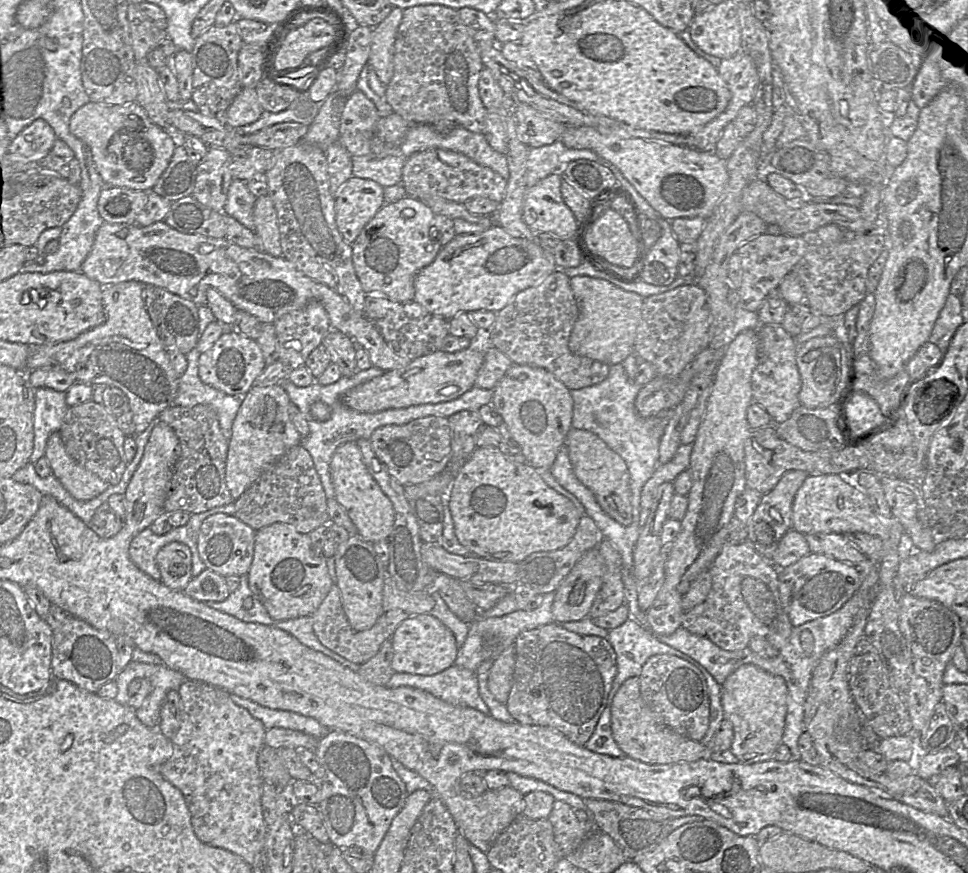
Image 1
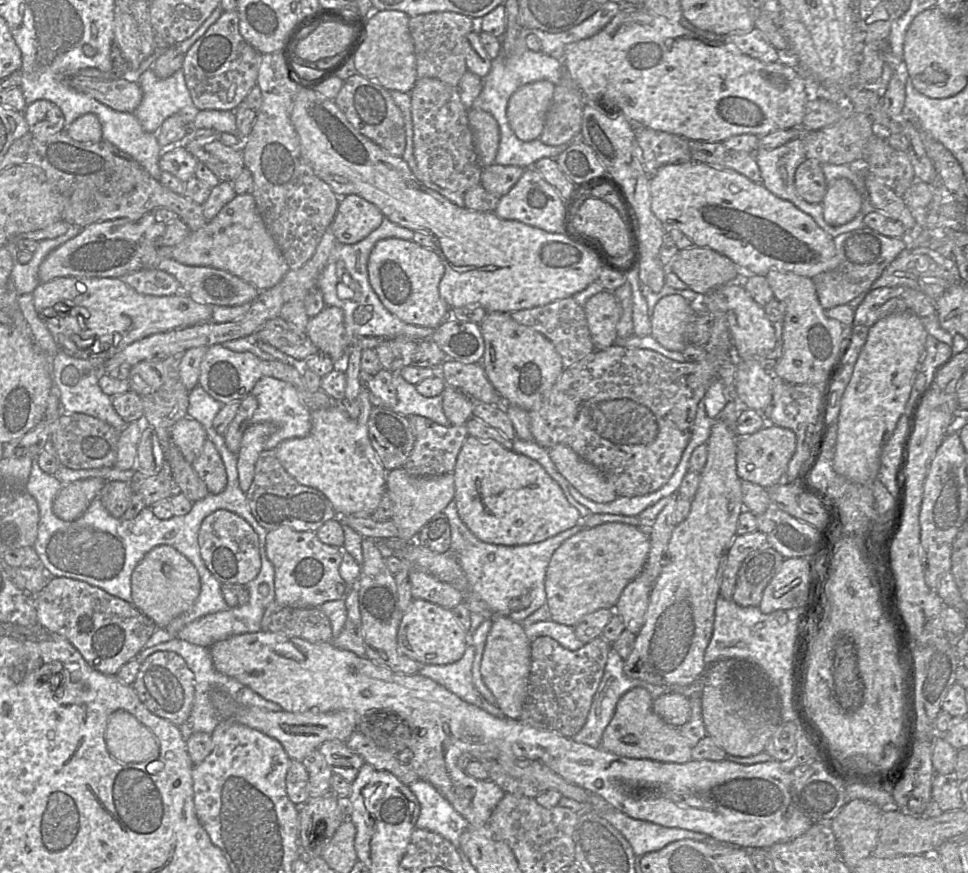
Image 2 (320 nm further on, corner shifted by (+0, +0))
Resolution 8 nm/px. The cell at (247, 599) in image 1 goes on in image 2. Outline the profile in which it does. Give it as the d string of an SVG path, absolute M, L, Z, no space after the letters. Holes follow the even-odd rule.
M270 587L261 604L255 602L252 596L253 593L250 593L249 601L245 605L208 614L187 624L176 637L192 644L210 647L215 642L231 636L260 631L266 607L275 601L275 590Z

